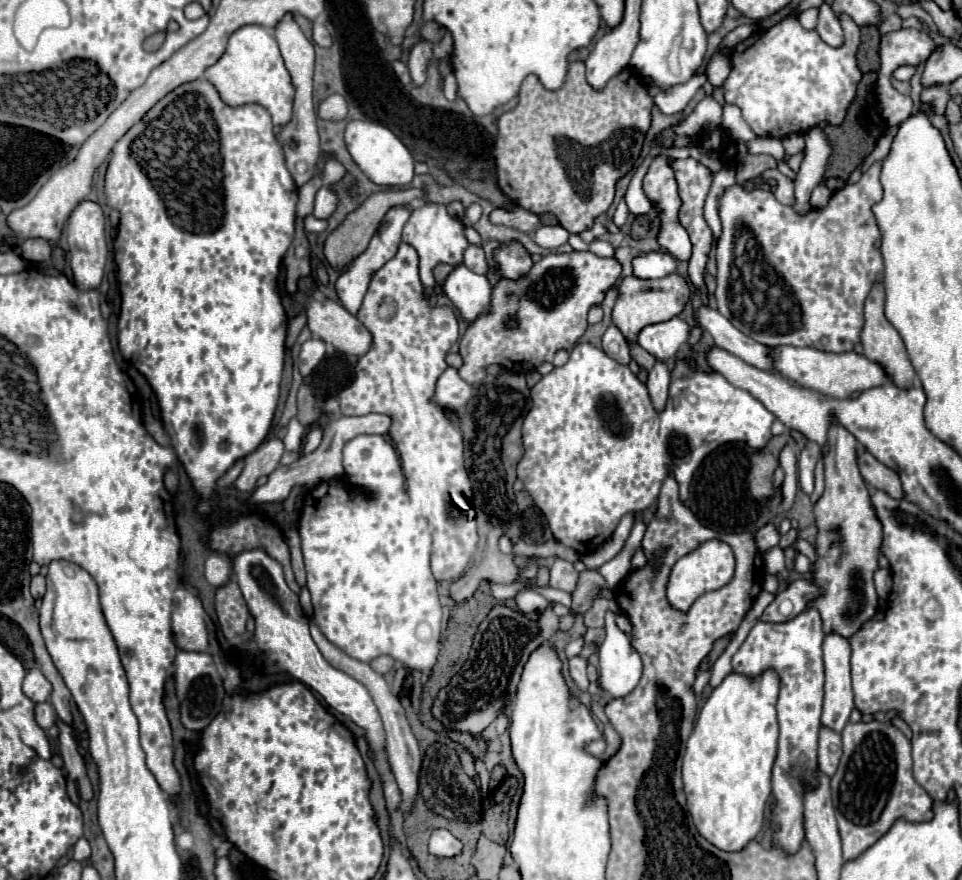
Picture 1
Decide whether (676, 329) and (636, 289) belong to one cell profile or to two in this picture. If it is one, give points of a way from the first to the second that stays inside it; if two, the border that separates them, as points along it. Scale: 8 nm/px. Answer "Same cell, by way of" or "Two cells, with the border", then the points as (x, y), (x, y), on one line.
Two cells, with the border (656, 358), (649, 352), (646, 352), (641, 346), (638, 346), (636, 342), (638, 334), (642, 331), (642, 328), (650, 324), (665, 322), (679, 316)

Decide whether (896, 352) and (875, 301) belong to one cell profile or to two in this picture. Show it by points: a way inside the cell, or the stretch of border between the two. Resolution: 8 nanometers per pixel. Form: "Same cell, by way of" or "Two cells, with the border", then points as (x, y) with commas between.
Same cell, by way of (884, 323)

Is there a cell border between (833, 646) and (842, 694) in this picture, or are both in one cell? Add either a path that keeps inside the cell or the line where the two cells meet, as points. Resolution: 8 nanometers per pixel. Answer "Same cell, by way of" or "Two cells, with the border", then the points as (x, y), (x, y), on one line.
Same cell, by way of (836, 677), (841, 694)

